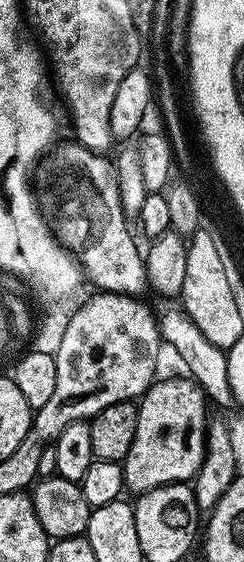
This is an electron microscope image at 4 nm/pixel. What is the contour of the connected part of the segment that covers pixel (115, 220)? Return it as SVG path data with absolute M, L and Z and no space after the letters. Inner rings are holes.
M77 143L60 145L51 148L36 166L37 184L50 185L43 193L41 190L40 201L55 237L77 257L83 274L96 285L97 290L122 296L143 296L148 285L146 262L121 209L115 162L109 156L93 153ZM97 196L110 208L110 213L98 205Z

